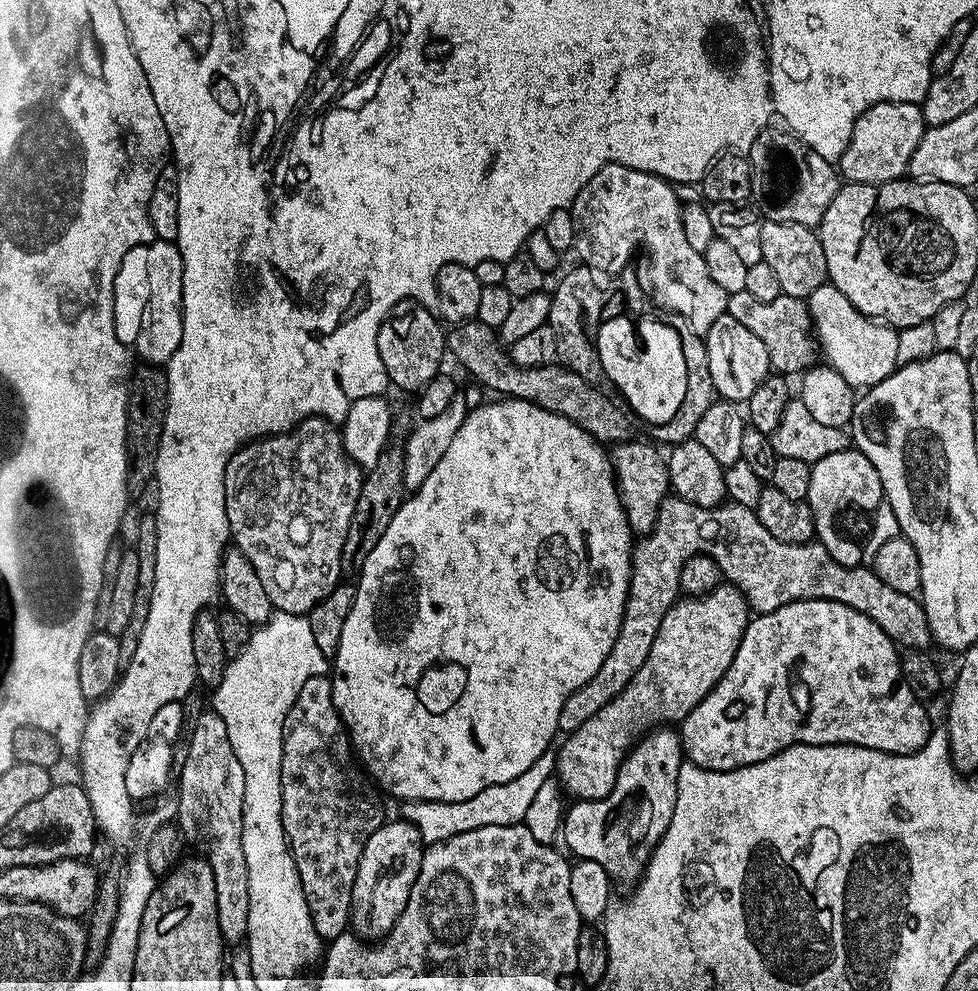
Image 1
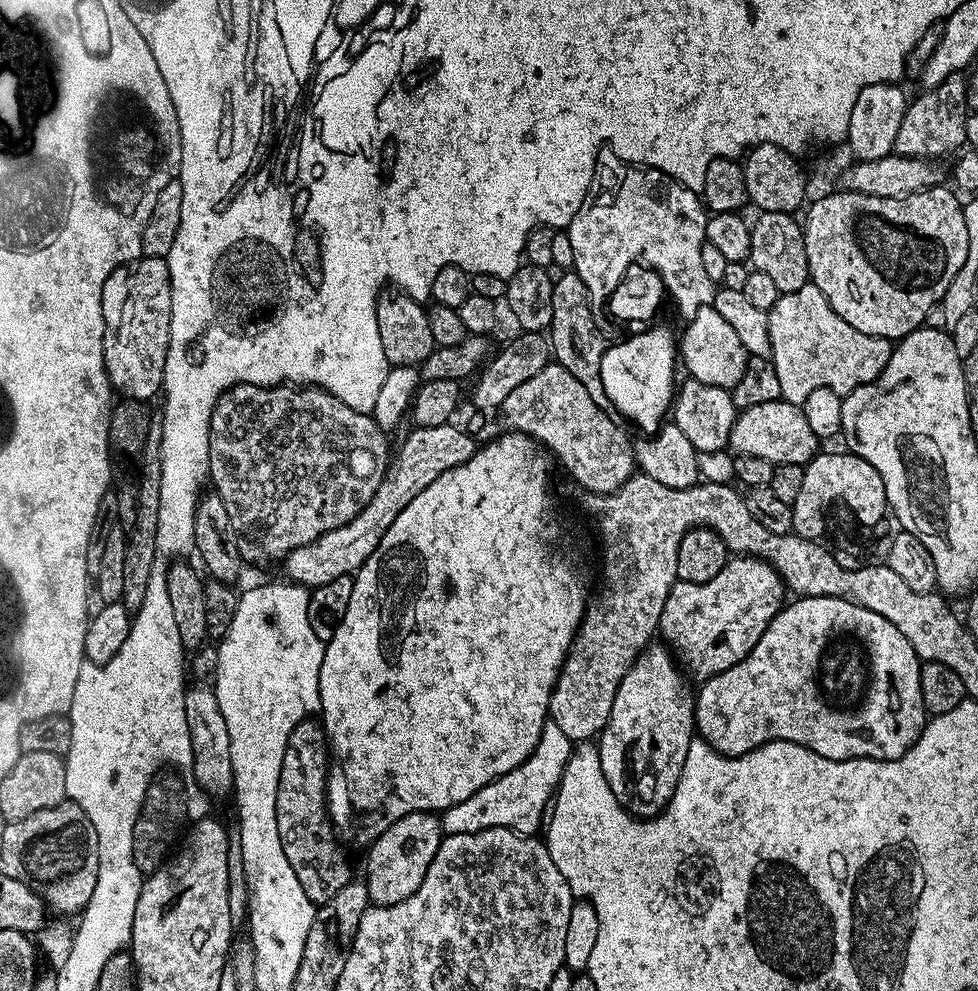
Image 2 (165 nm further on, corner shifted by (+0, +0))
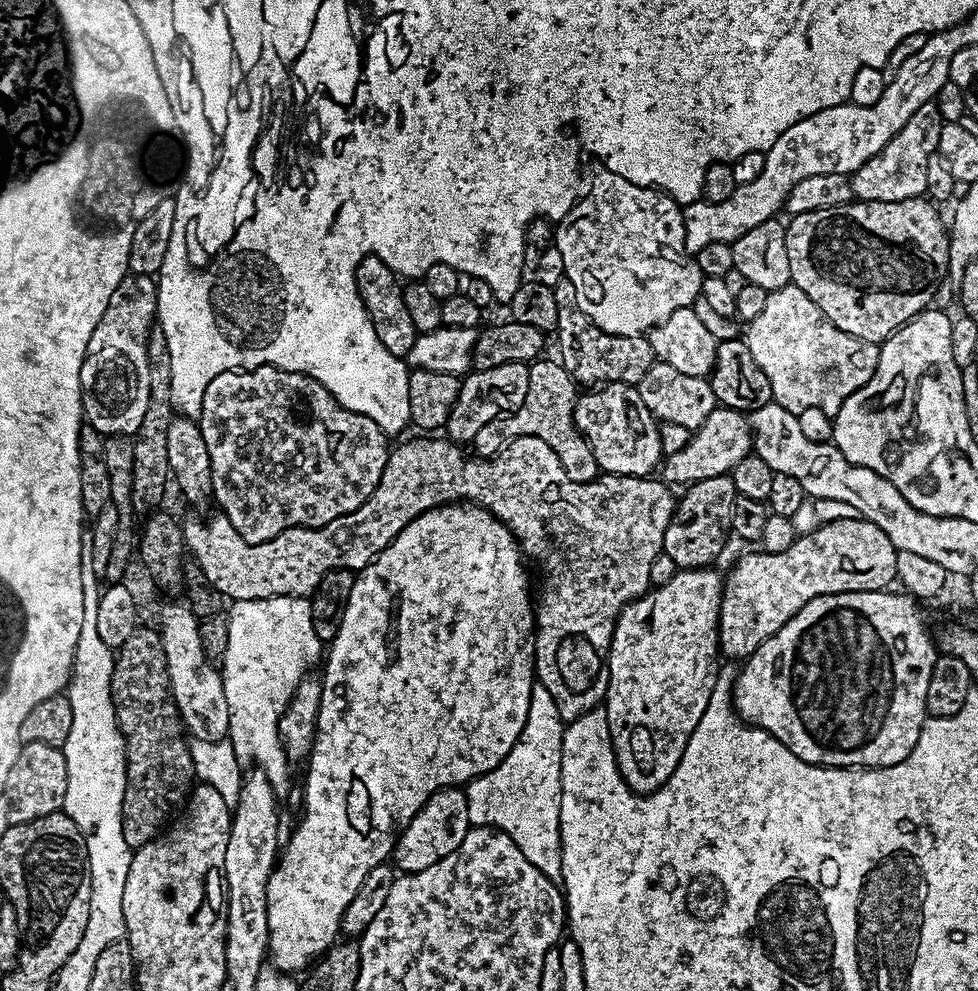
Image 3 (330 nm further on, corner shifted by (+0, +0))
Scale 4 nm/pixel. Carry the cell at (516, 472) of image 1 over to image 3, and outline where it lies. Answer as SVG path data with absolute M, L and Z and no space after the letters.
M457 502L455 504L444 504L441 508L432 508L429 512L424 512L418 518L414 518L414 522L410 522L398 534L398 538L394 538L390 542L390 546L386 546L386 550L382 550L376 555L375 560L371 560L366 567L359 569L356 581L354 582L354 590L350 590L350 602L346 602L346 614L342 614L342 626L338 626L338 634L330 641L326 648L326 659L323 661L324 676L320 680L320 709L318 710L318 718L316 719L316 738L312 741L312 755L306 761L308 767L308 777L304 780L304 817L296 824L296 829L292 832L292 837L287 837L286 843L283 845L282 851L279 853L276 867L268 878L266 886L266 910L268 911L268 952L273 965L281 973L297 974L303 973L317 958L324 955L333 944L337 943L338 937L341 935L340 922L342 914L346 912L346 906L350 904L354 894L358 894L358 886L362 886L362 878L366 878L366 874L370 874L370 870L374 870L374 866L385 863L391 857L393 848L396 847L396 840L400 837L400 832L410 822L410 818L414 818L414 814L418 814L418 810L422 810L422 806L441 788L454 788L457 786L467 785L469 780L476 780L482 774L486 774L490 770L494 770L502 762L502 758L506 758L506 754L510 754L510 750L514 750L514 742L518 742L518 738L522 734L522 730L526 726L526 713L530 708L530 694L532 686L536 680L536 613L534 611L534 592L528 589L528 572L524 569L526 565L525 557L520 550L520 544L512 537L512 531L509 530L500 520L495 520L485 508L479 504L471 502Z

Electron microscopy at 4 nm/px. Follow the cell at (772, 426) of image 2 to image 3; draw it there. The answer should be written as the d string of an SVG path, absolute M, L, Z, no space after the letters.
M718 406L691 433L692 436L677 452L669 451L662 464L662 479L669 486L687 486L697 484L700 480L726 476L731 473L742 458L746 458L753 451L752 430L749 421L738 410Z

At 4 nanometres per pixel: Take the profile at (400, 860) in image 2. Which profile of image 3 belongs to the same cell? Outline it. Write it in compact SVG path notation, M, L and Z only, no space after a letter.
M463 787L441 788L410 818L410 822L400 832L396 847L392 850L391 863L401 873L421 872L434 862L446 858L458 846L462 846L462 838L466 838L470 825L468 823L468 794Z

